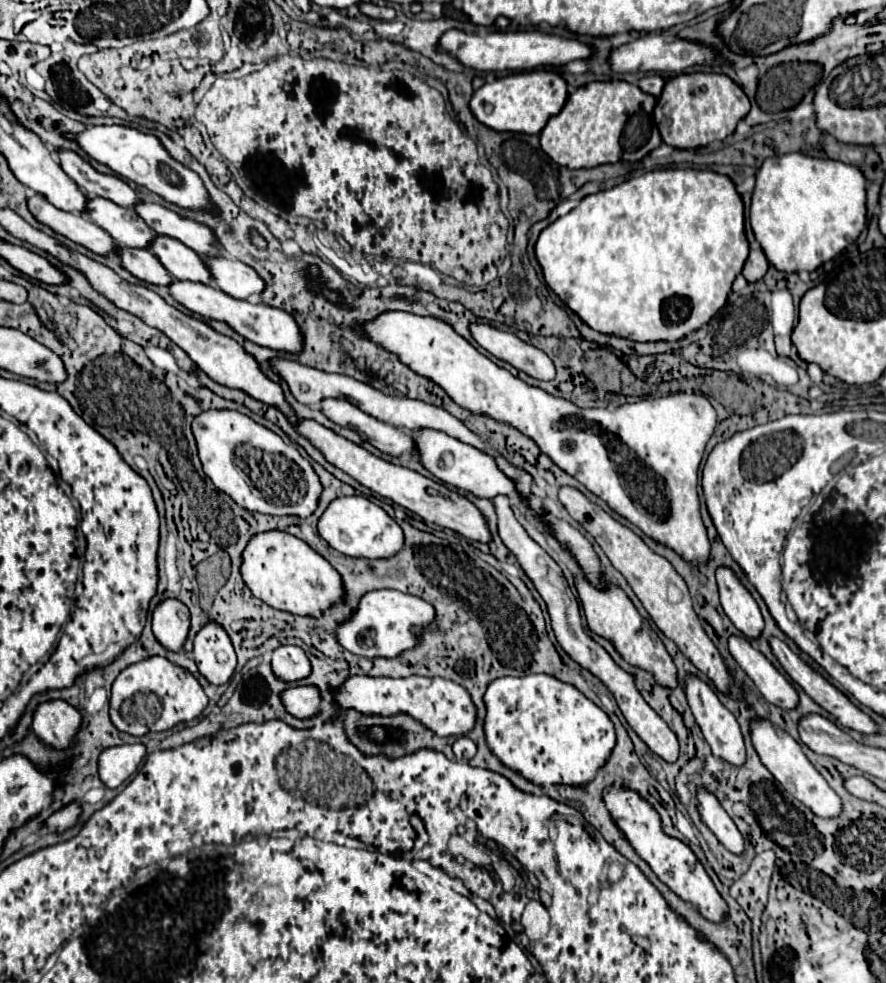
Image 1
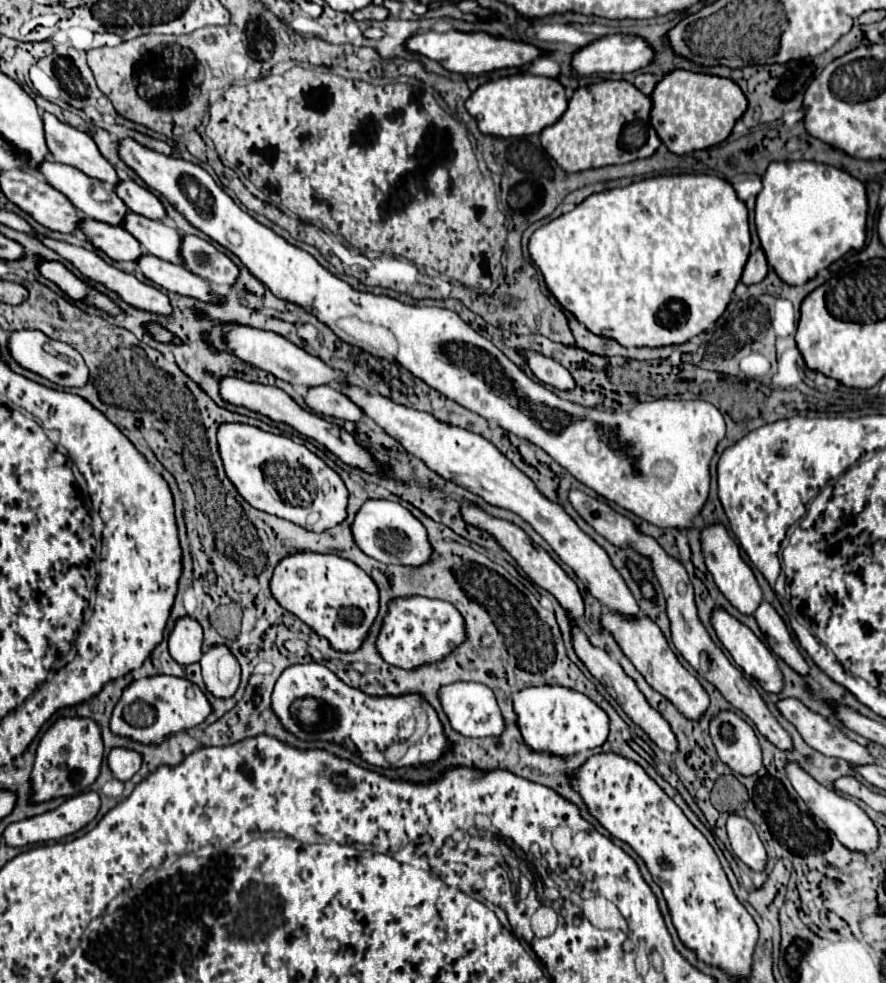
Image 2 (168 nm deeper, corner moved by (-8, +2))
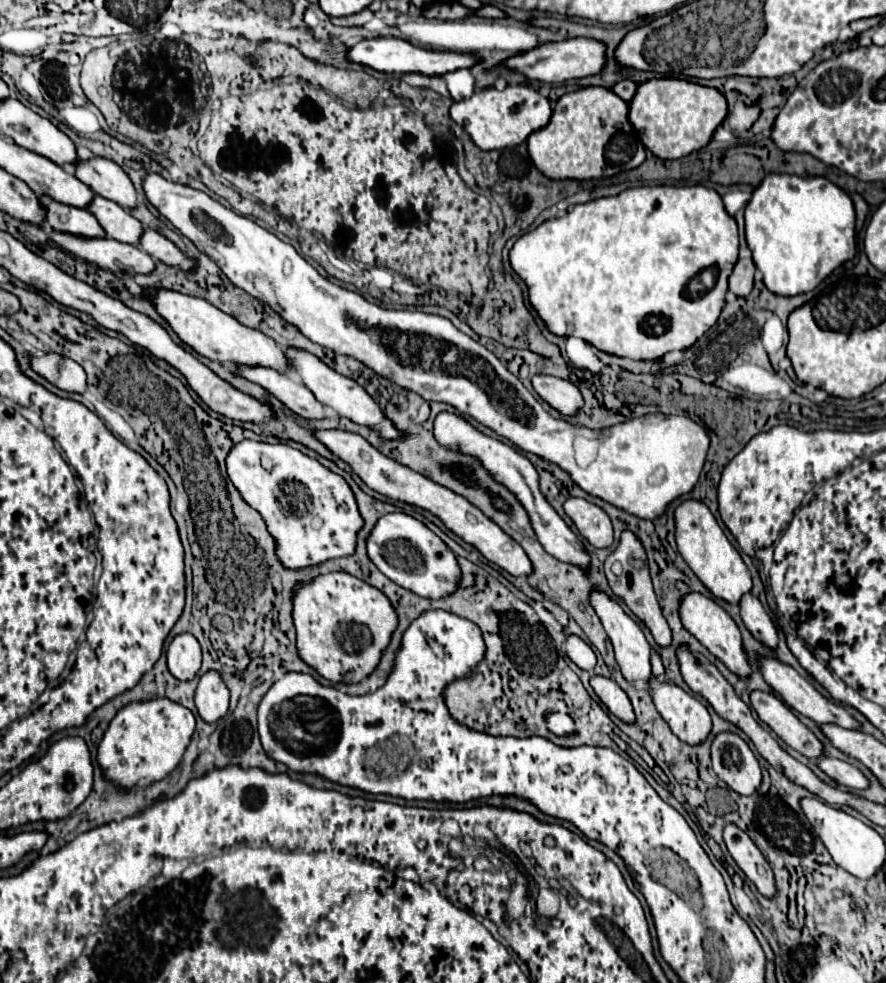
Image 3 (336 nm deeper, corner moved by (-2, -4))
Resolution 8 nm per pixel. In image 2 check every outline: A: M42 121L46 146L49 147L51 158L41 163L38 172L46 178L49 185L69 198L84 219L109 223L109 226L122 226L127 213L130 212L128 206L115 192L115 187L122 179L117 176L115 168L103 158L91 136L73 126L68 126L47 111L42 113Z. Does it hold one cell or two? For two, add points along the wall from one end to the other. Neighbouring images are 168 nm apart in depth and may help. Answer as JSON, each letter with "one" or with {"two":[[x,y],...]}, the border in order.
{"A":{"two":[[50,158],[76,167],[87,175],[106,181],[114,187]]}}

